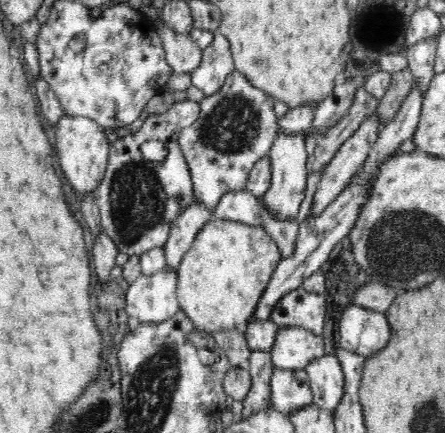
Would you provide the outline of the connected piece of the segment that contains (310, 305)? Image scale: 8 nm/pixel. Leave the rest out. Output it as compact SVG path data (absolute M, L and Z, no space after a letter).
M302 286L290 290L273 307L269 319L278 327L303 327L321 336L326 319L324 293L308 292Z

